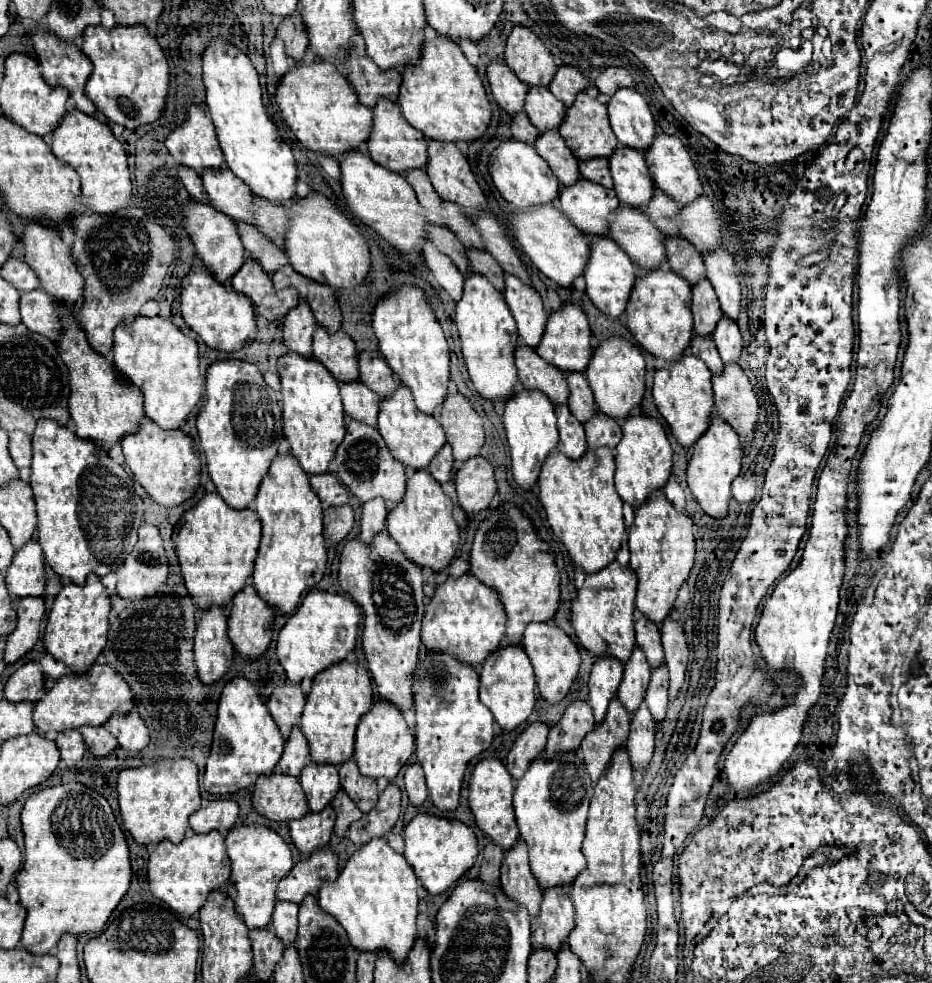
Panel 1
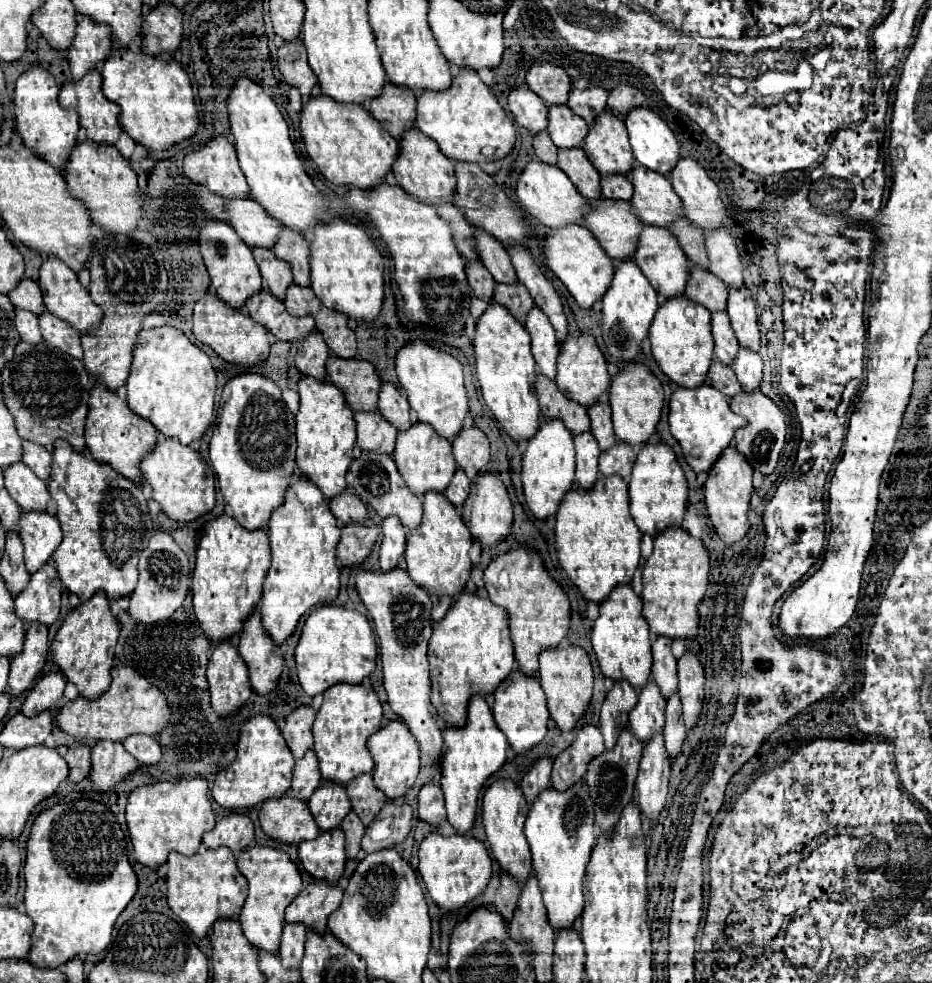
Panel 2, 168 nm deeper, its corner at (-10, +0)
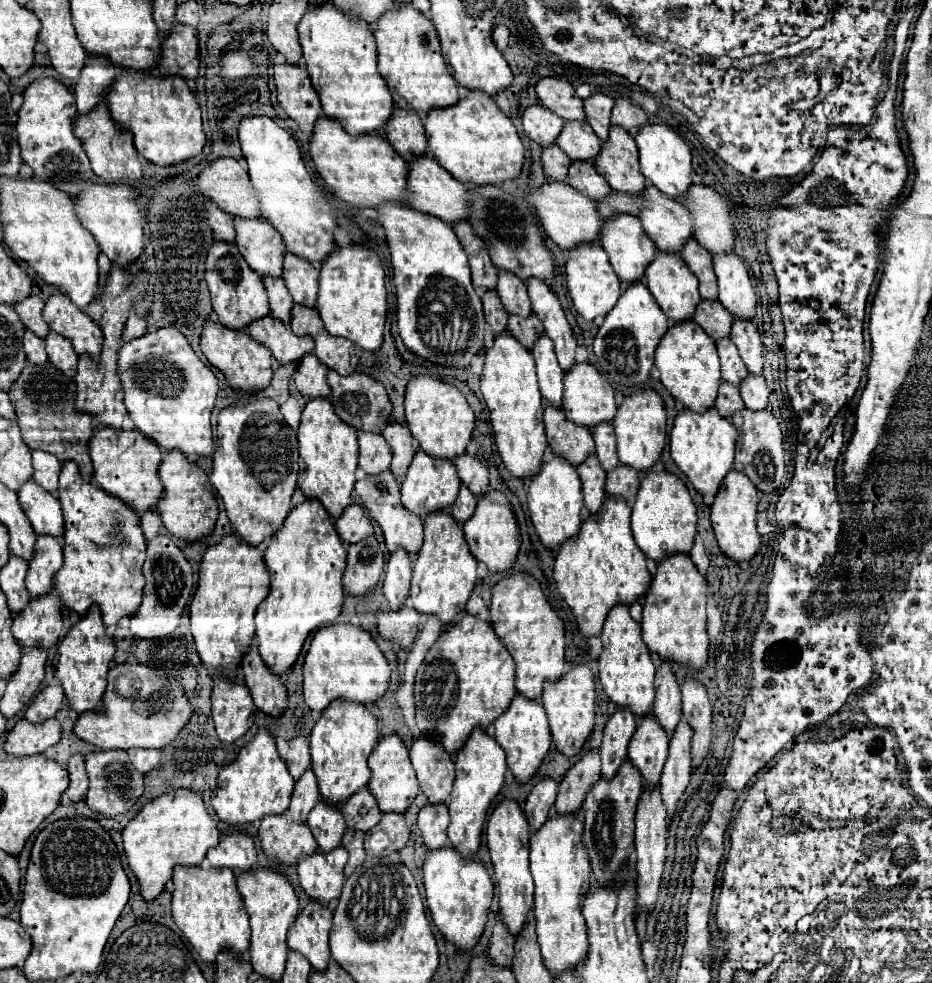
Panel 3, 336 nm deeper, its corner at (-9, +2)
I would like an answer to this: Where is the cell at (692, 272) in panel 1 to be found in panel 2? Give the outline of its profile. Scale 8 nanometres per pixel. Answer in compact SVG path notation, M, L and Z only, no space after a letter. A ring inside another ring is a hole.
M690 268L690 280L686 286L686 296L710 312L720 312L726 310L726 300L728 300L728 288L708 270L698 270Z

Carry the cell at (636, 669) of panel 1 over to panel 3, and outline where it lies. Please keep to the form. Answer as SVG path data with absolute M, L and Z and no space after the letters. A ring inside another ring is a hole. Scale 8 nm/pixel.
M653 712L641 716L639 726L629 742L629 758L643 774L645 786L657 784L665 758L669 736Z

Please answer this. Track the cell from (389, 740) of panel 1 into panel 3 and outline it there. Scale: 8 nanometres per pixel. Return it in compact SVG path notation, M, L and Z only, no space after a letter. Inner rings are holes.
M397 734L383 736L369 756L369 768L371 768L369 790L377 798L381 812L405 812L407 806L413 802L413 798L419 792L415 768L409 760L409 750L407 750L405 742Z

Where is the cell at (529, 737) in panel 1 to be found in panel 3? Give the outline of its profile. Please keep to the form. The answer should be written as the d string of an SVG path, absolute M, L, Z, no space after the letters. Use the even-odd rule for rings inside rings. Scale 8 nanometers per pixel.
M553 778L539 780L535 788L529 792L523 810L531 830L541 828L543 820L547 820L549 810L553 808L553 802L555 802L555 792L557 792L557 782Z

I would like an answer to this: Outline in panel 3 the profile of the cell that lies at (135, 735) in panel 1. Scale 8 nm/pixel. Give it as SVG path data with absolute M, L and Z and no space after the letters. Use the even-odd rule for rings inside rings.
M131 748L129 750L129 760L139 772L149 772L159 764L161 750L149 750L149 748Z

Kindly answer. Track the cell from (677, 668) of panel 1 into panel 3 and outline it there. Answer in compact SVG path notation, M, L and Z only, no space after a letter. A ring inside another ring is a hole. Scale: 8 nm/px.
M685 678L681 690L683 690L683 716L695 730L691 738L691 756L693 764L699 766L701 760L707 756L711 742L711 704L705 686L695 678Z

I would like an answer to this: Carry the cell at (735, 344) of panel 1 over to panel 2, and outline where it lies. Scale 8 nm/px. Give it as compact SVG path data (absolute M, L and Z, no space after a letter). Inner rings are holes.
M740 348L736 360L734 360L734 372L738 376L738 382L744 392L752 392L760 388L762 382L762 358L754 354L748 348Z

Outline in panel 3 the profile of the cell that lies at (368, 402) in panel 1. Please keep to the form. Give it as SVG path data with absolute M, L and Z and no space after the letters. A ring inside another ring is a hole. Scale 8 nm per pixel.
M363 430L357 432L359 436L359 466L367 474L377 474L389 468L391 464L391 448L383 440L381 434L365 434Z

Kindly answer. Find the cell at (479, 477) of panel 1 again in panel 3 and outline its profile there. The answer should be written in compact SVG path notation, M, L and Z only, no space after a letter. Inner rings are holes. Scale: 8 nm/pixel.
M489 490L477 498L477 508L473 516L463 522L463 532L465 540L471 548L471 554L479 560L485 562L491 572L503 572L513 566L517 550L519 550L519 528L515 522L515 516L511 512L511 504L507 496L499 490Z

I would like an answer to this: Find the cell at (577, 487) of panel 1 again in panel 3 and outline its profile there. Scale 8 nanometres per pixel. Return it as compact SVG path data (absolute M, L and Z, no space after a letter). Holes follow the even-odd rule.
M609 496L603 506L583 520L579 534L567 538L555 556L553 578L561 598L571 606L579 630L585 636L601 632L609 608L615 604L631 604L649 588L651 574L647 570L647 558L633 540L629 526L631 508L621 496Z

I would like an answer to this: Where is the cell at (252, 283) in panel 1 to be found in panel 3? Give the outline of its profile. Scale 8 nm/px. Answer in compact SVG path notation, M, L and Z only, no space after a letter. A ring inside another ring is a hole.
M271 314L253 320L247 332L255 340L263 342L271 350L271 354L277 358L277 362L281 364L297 362L301 360L301 356L305 356L307 352L315 348L311 336L295 336L289 324L283 324L279 318Z

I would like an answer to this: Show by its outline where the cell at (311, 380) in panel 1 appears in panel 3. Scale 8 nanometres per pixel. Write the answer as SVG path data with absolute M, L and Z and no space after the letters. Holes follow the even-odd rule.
M329 398L309 400L297 430L299 438L299 486L305 496L319 498L325 510L339 518L343 508L351 504L351 492L355 484L357 468L357 434L355 428L345 424L337 414Z

